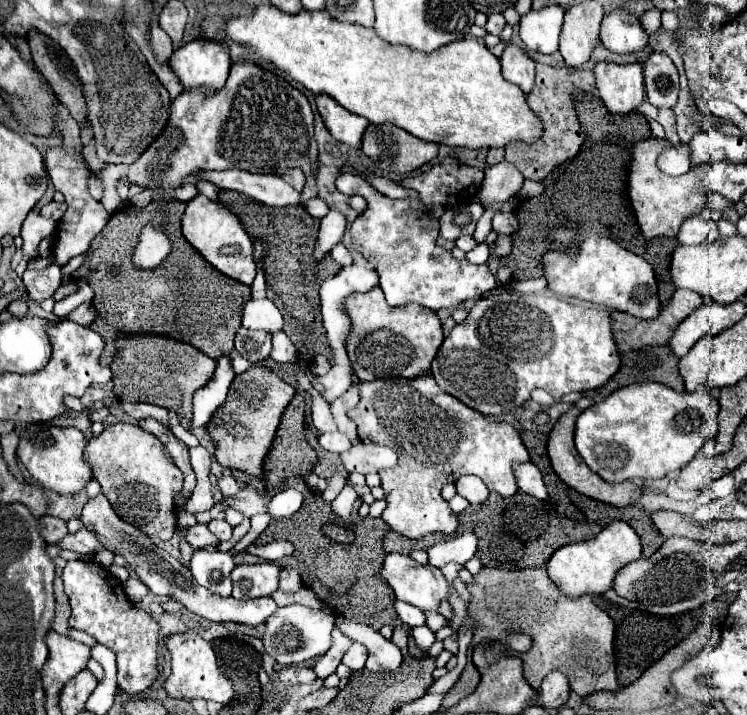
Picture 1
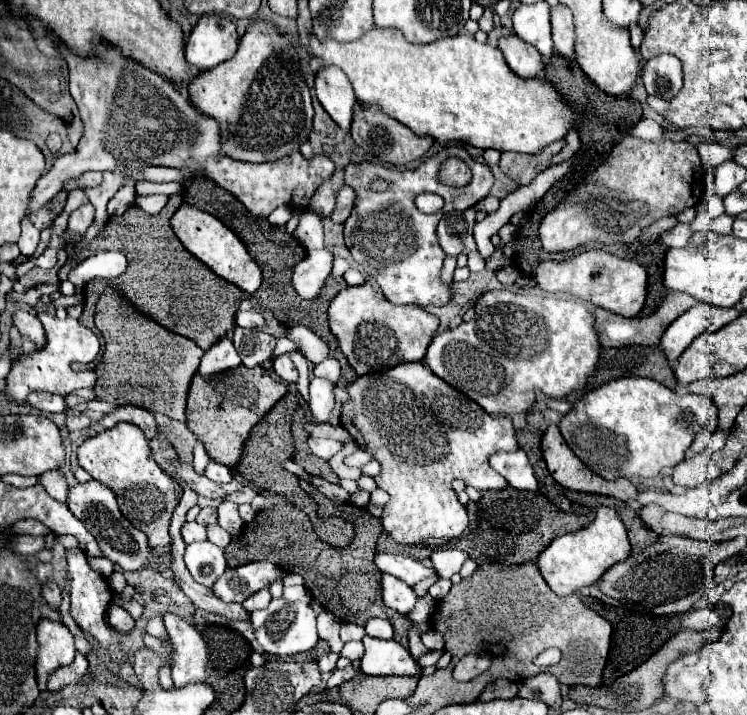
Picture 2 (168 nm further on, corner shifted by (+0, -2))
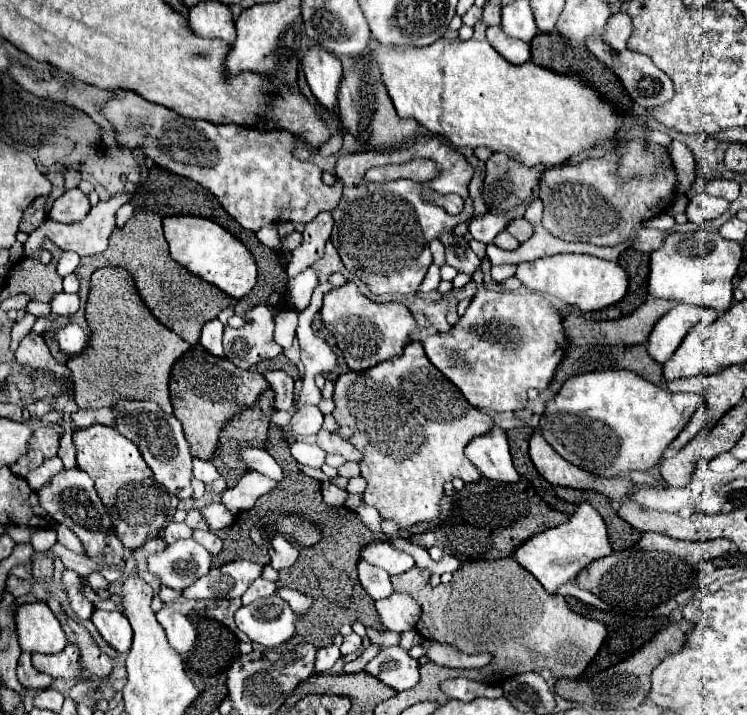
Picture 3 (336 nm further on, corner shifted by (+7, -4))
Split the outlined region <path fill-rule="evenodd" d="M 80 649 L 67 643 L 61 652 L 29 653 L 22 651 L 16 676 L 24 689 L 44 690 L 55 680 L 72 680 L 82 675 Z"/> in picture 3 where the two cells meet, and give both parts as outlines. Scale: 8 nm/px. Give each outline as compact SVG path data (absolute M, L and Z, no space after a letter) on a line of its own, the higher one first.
M67 643L61 652L32 653L35 670L61 680L72 680L82 675L80 661L80 649L72 643Z
M22 651L22 654L19 656L16 676L24 689L29 688L37 691L49 688L55 680L58 680L54 676L48 676L48 674L35 670L32 663L32 653L26 651Z

